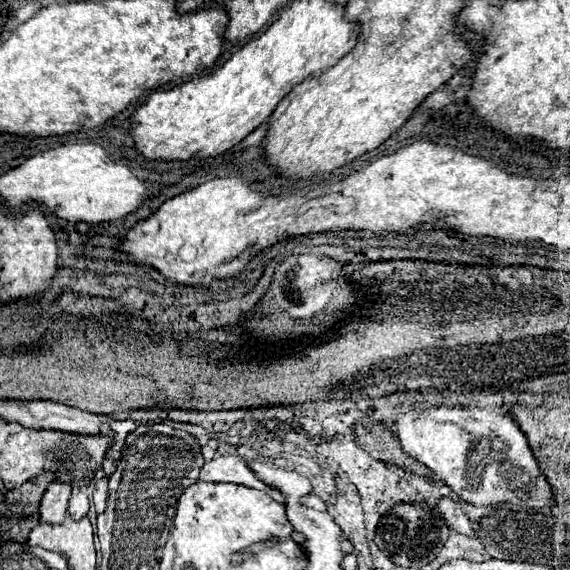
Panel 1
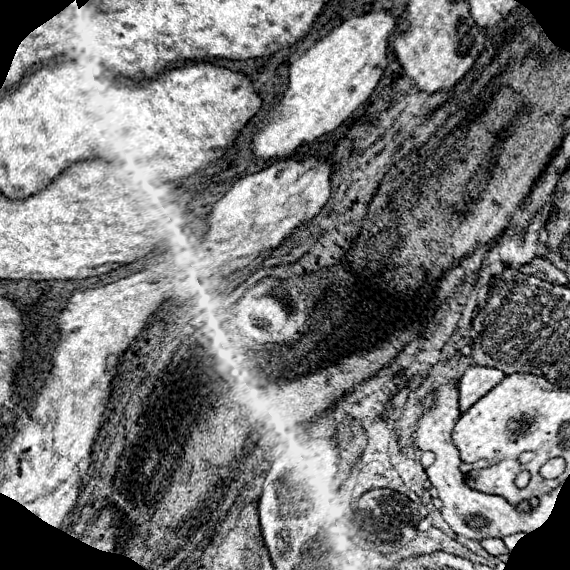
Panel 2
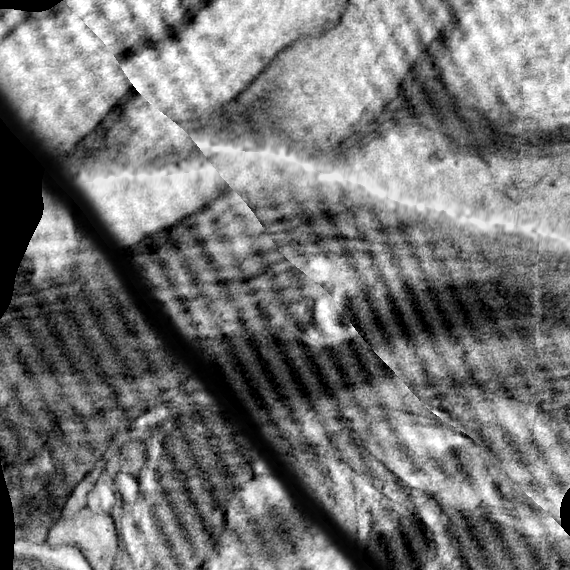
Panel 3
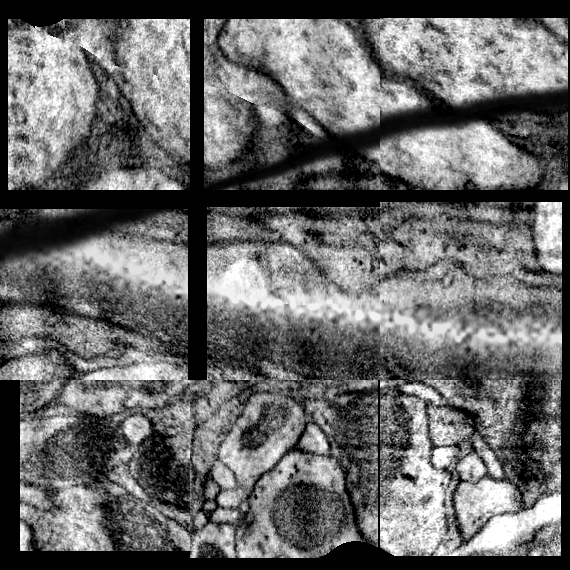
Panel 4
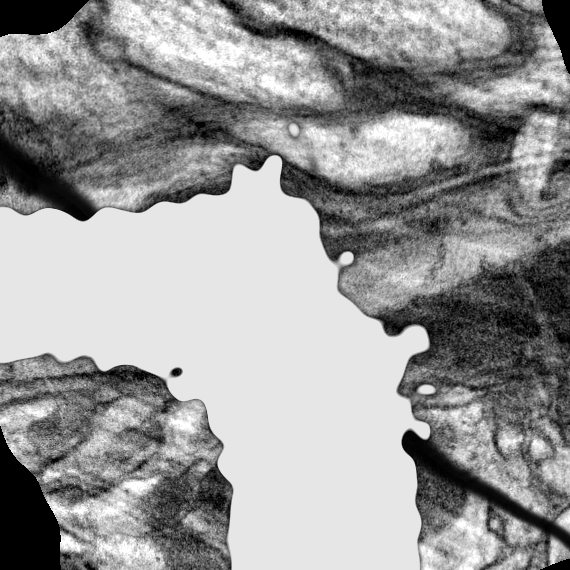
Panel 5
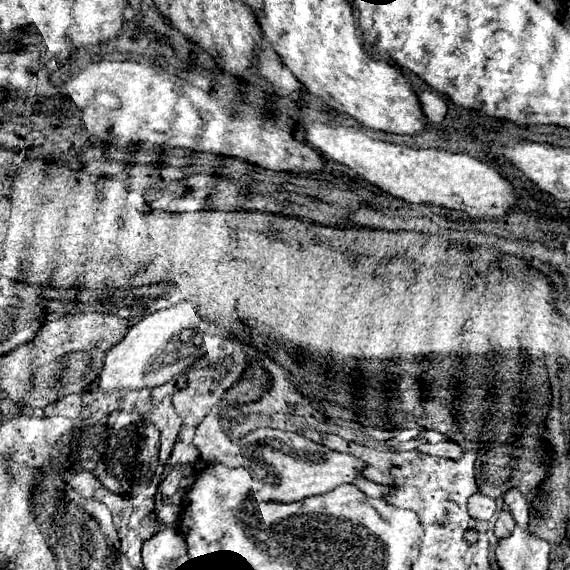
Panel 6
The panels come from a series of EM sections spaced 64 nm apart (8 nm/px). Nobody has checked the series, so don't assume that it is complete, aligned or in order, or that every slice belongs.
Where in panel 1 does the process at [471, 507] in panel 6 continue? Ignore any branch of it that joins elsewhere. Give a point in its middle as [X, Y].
[100, 494]

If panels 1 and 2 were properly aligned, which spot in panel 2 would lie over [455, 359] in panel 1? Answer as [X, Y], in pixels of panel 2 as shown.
[250, 437]

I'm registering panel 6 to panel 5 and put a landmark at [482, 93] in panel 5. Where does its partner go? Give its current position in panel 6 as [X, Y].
[553, 170]

